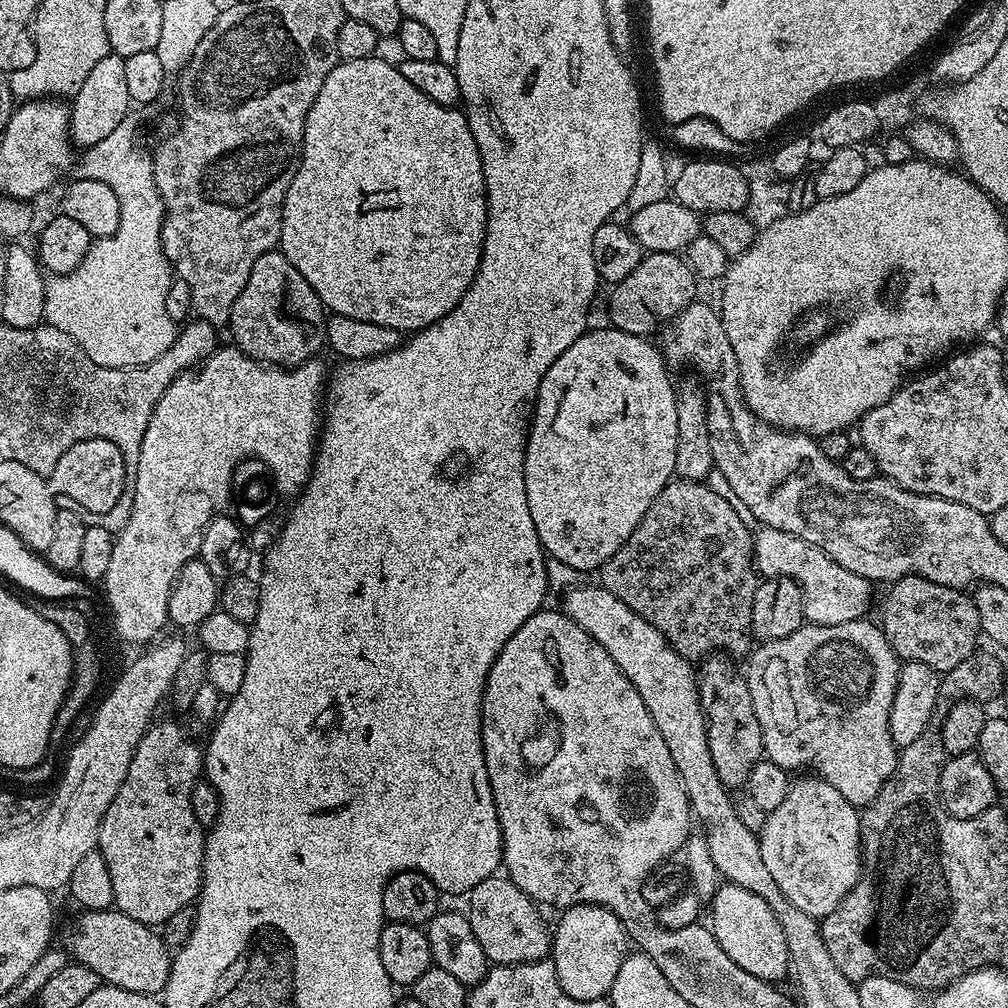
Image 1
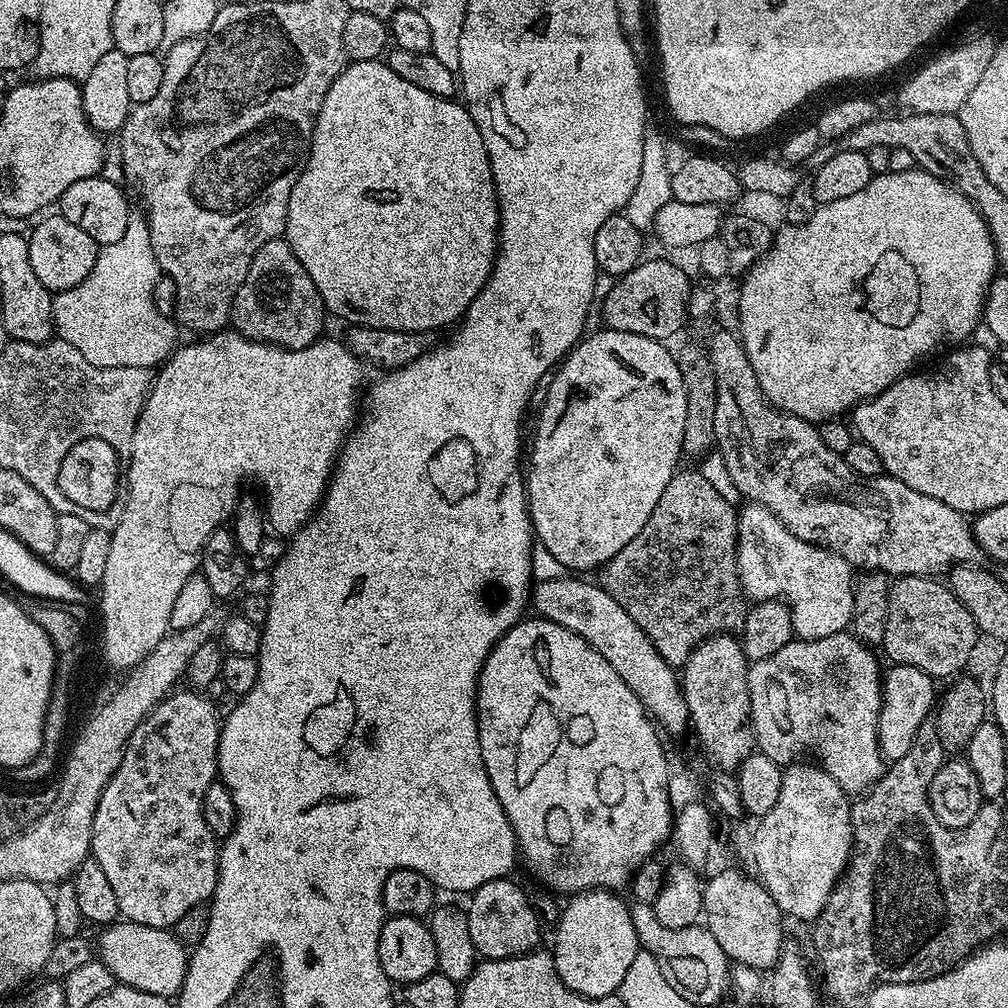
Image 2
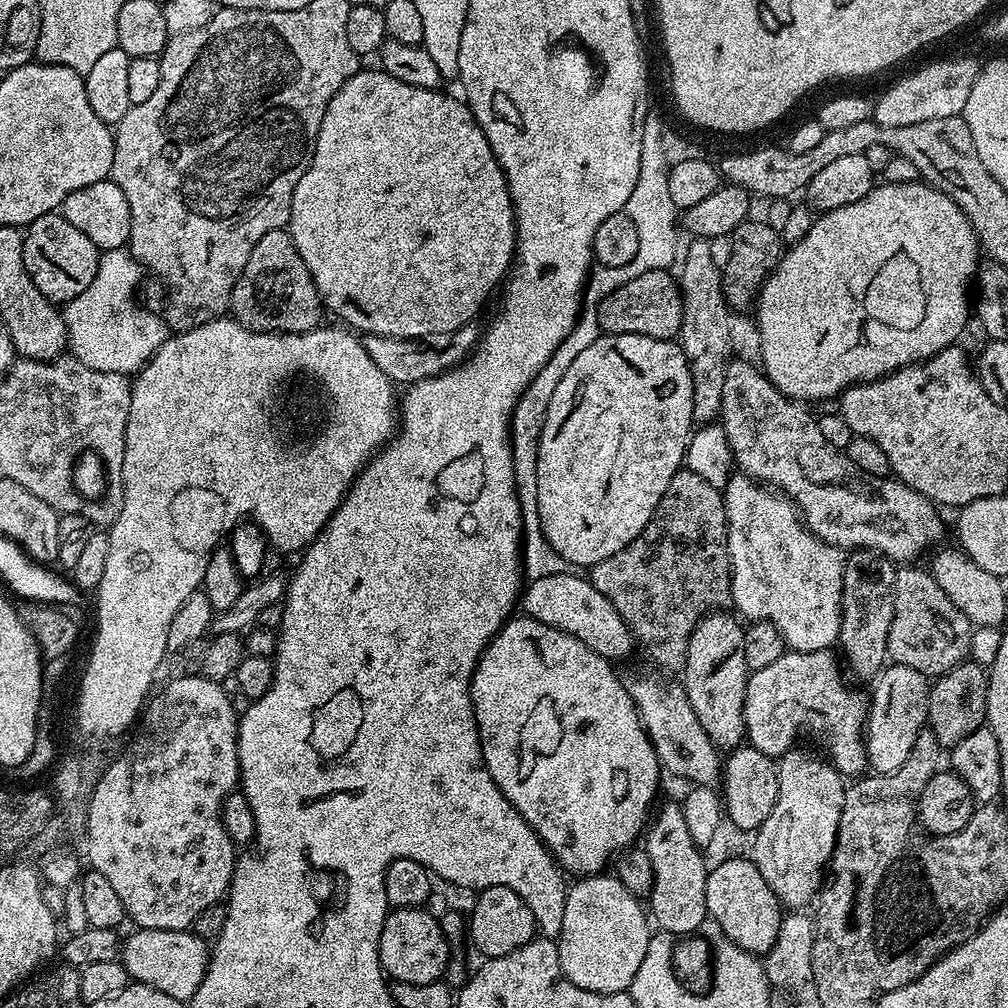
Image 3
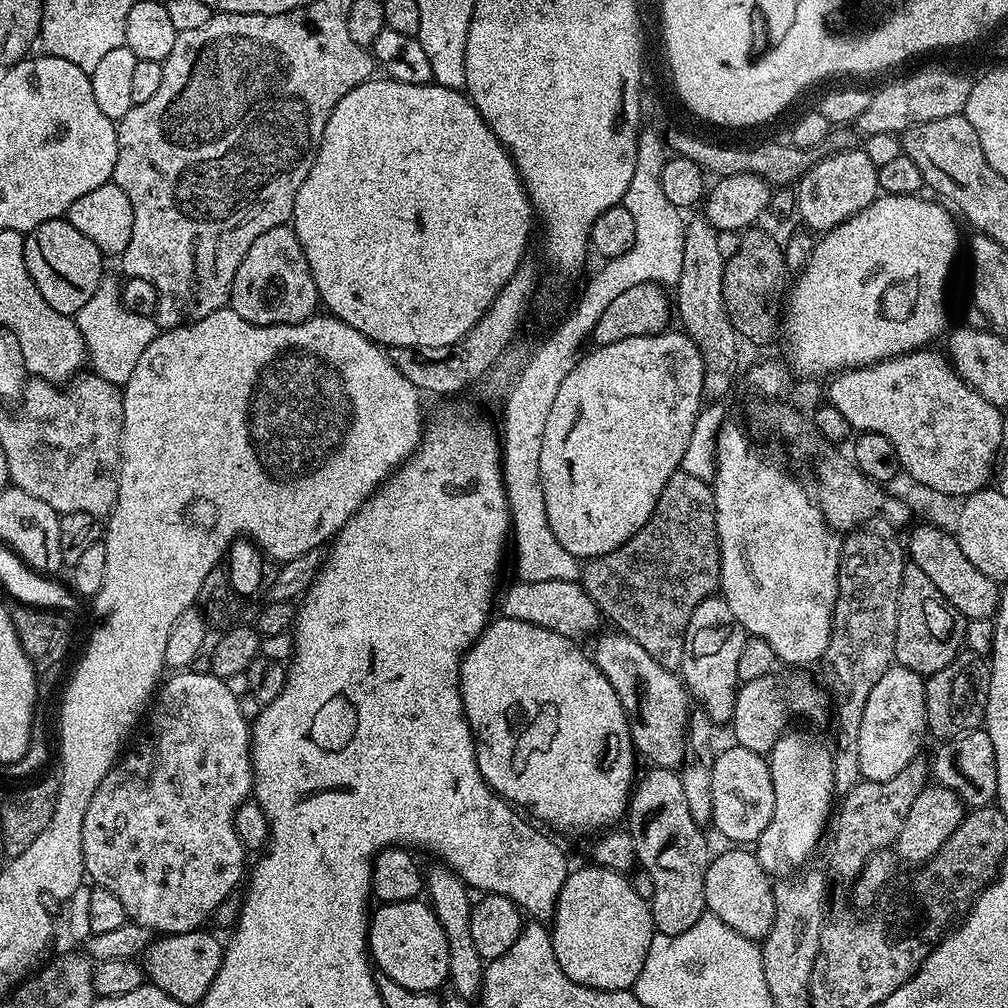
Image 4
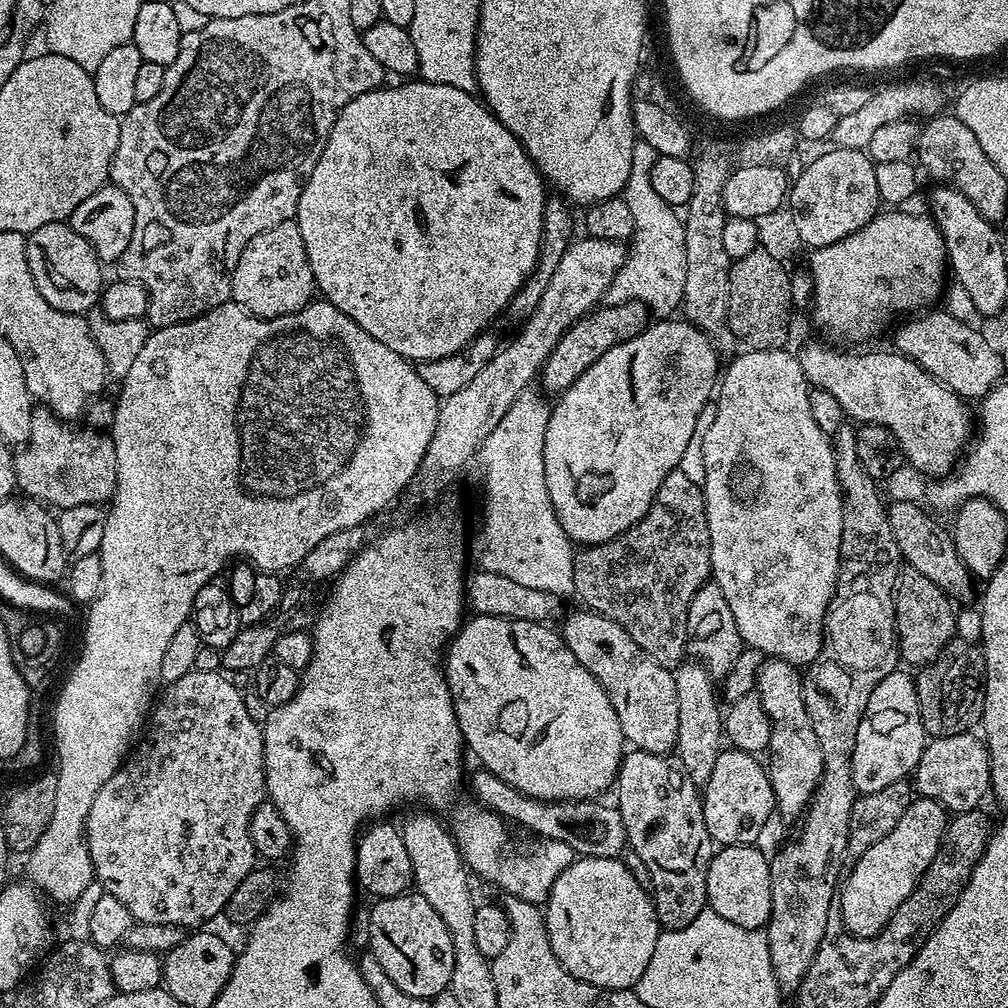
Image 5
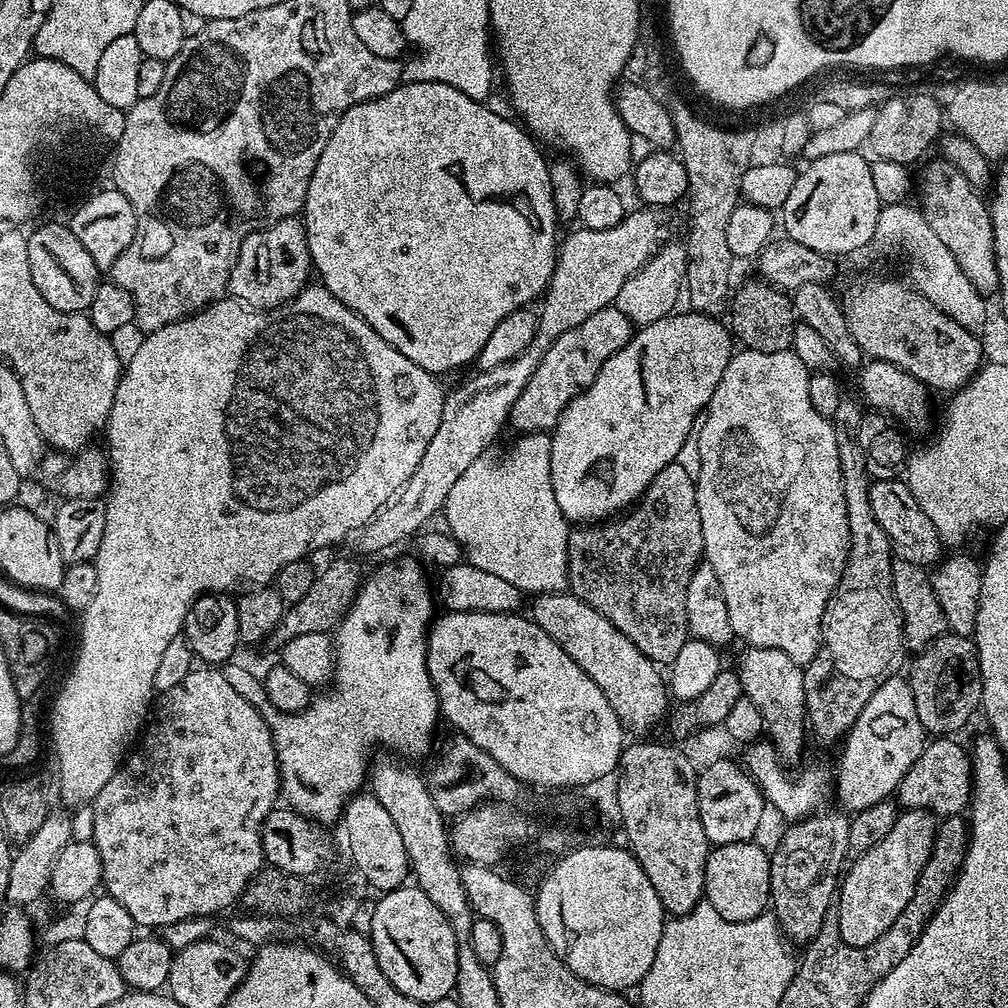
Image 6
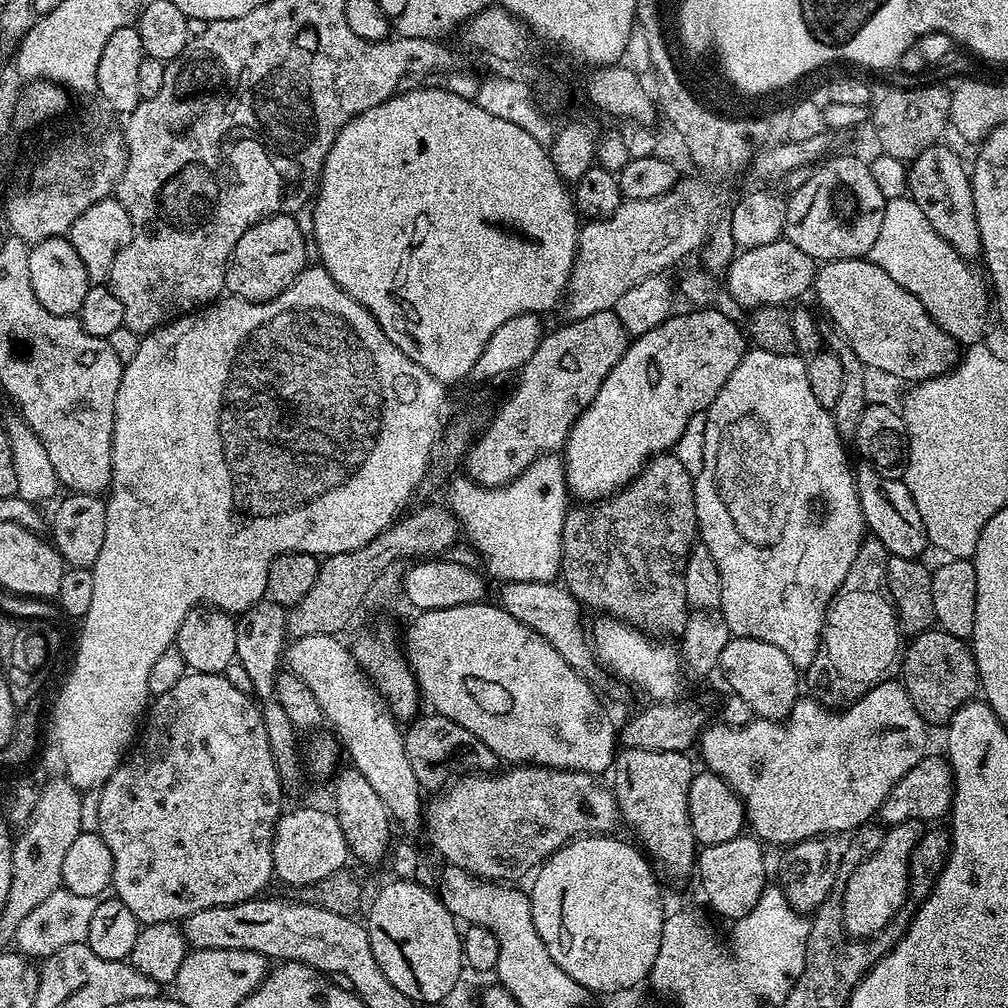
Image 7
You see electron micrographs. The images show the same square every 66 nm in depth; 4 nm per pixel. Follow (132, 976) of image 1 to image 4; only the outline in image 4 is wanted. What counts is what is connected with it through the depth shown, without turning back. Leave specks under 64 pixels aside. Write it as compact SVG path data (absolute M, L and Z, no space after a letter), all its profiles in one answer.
M204 931L161 935L148 945L142 960L144 975L151 984L155 988L166 990L170 998L178 998L178 1002L186 1006L199 1005L200 999L206 994L206 990L210 990L214 982L214 974L218 974L222 966L224 957L222 944Z

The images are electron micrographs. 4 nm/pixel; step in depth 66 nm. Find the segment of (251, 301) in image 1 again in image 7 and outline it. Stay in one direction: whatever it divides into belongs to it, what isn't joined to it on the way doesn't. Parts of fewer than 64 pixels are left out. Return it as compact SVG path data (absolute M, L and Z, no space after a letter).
M295 215L271 216L246 230L234 246L234 254L228 261L224 287L241 300L273 300L282 294L309 267L310 244L299 229Z

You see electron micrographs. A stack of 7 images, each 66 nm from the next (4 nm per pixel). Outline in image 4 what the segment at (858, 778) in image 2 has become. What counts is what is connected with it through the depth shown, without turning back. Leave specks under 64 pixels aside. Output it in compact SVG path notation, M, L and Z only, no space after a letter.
M796 670L793 676L769 674L754 681L741 683L736 689L734 714L730 729L736 735L735 743L746 750L761 754L772 751L774 742L789 727L788 715L805 716L808 720L827 721L830 716L830 701L821 685L815 679L803 676Z

